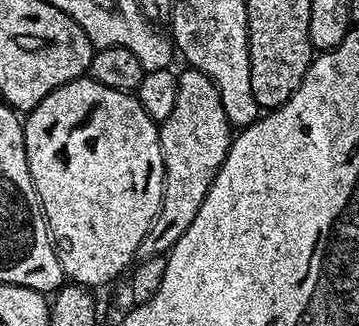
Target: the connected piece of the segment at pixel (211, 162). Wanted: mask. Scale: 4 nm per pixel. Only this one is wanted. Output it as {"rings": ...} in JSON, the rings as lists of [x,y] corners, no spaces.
{"rings":[[[184,68],[178,74],[178,97],[174,99],[174,109],[166,120],[159,123],[160,147],[164,161],[164,195],[158,208],[158,216],[152,227],[142,236],[142,244],[138,244],[140,258],[158,258],[167,255],[174,244],[178,244],[178,236],[190,228],[194,216],[198,216],[198,208],[202,208],[202,200],[206,200],[206,192],[210,192],[210,184],[222,168],[222,160],[226,160],[226,152],[234,137],[233,127],[228,124],[226,112],[222,112],[222,100],[218,100],[218,88],[202,72]]]}

